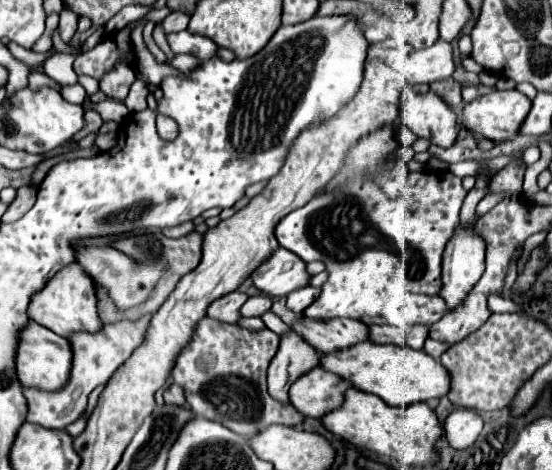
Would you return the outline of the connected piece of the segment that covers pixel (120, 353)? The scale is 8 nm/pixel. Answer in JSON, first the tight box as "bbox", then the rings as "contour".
{"bbox":[24,313,150,429],"contour":[[[150,313],[142,315],[136,321],[128,319],[128,321],[110,323],[98,333],[74,333],[70,337],[74,363],[68,385],[56,393],[24,389],[24,397],[28,399],[28,421],[42,425],[46,429],[66,429],[66,425],[74,423],[80,417],[80,413],[86,409],[90,391],[96,389],[98,385],[104,385],[110,379],[110,375],[130,357],[130,353],[138,347],[138,343],[142,343],[148,323],[150,323]]]}

